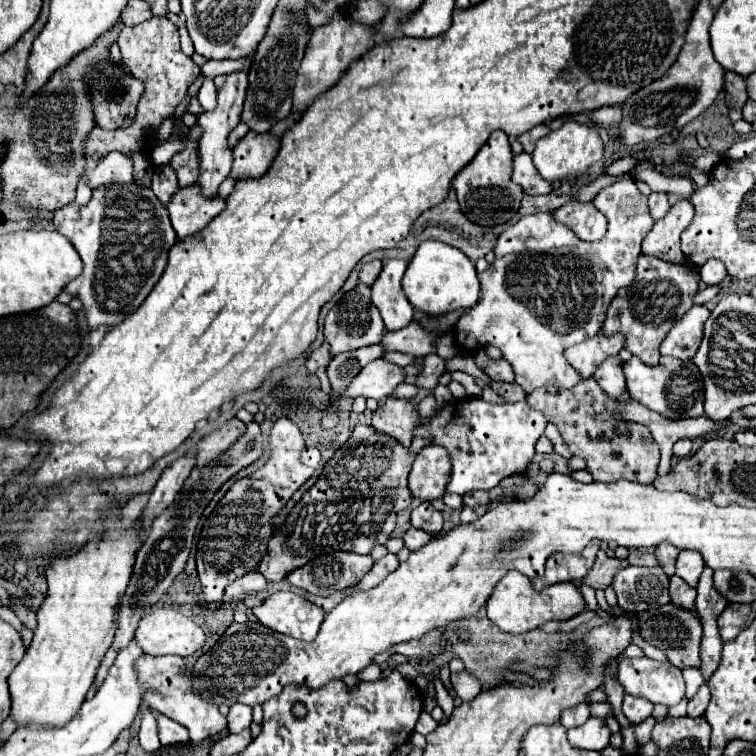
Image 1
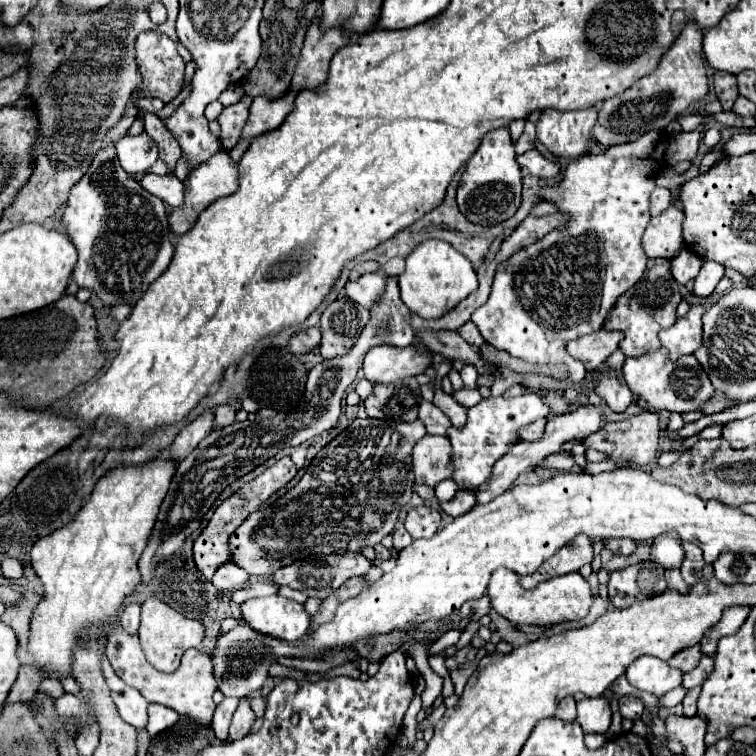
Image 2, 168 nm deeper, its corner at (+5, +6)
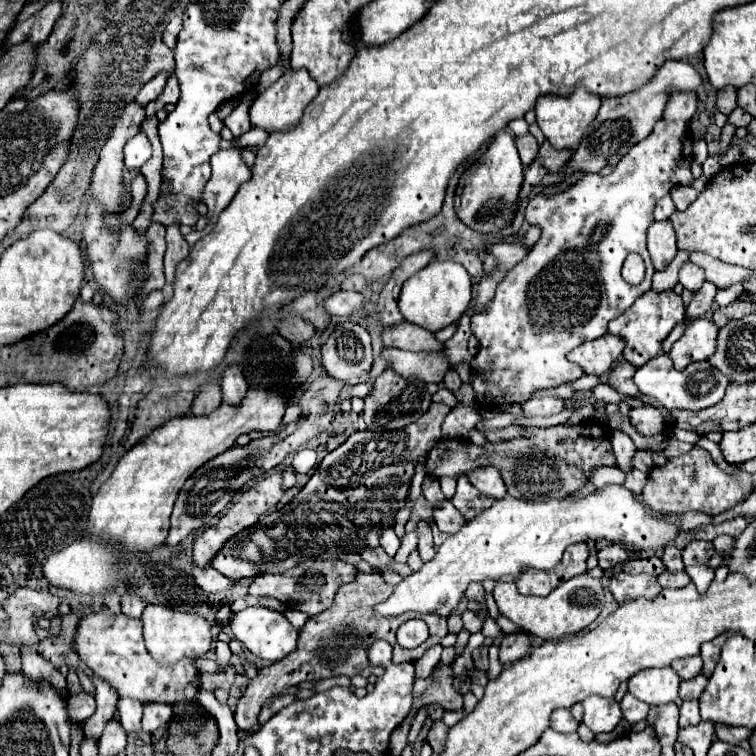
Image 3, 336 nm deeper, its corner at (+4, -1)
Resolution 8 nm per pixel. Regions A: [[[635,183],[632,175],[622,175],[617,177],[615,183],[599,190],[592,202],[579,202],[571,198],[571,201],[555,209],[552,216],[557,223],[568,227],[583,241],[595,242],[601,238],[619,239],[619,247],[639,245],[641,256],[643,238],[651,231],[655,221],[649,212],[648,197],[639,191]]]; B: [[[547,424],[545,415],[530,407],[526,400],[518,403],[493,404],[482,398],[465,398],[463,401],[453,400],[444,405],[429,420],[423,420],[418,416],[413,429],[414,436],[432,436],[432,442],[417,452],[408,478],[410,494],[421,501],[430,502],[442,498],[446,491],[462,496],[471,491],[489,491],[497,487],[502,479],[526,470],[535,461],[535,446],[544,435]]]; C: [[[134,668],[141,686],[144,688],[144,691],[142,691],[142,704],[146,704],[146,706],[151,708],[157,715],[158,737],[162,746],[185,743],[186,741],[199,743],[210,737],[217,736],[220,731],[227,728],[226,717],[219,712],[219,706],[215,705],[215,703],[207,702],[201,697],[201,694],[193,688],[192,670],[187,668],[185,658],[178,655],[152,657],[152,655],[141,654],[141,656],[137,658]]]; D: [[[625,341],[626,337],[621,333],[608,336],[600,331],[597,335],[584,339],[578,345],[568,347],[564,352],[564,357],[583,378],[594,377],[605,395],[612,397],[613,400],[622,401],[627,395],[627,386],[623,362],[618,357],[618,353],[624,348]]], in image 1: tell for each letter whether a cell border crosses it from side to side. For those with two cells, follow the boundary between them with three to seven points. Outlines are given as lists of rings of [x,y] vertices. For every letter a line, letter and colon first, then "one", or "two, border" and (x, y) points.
A: two, border (592, 202), (606, 219), (606, 231), (602, 237)
B: two, border (431, 443), (439, 444), (449, 456), (450, 471), (448, 482), (445, 485), (446, 490)
C: two, border (157, 715), (163, 713), (179, 722), (188, 731), (190, 740)
D: two, border (617, 355), (609, 356), (594, 371), (593, 376)

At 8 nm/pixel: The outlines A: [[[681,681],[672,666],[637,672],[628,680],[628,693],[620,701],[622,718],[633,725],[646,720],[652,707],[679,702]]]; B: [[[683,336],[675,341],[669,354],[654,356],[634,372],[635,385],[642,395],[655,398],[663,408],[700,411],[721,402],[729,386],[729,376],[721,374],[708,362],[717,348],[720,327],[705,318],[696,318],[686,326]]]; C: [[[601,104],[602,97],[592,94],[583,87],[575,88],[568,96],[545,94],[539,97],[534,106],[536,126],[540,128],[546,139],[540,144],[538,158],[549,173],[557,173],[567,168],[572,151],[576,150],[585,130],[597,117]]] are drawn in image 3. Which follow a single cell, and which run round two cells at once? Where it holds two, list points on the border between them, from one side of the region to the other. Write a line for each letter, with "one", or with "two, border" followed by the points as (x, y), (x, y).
A: two, border (628, 693), (640, 699), (652, 706)
B: two, border (668, 354), (673, 365), (678, 370), (683, 369), (693, 361), (707, 361)
C: two, border (546, 138), (556, 149), (568, 148), (571, 151)

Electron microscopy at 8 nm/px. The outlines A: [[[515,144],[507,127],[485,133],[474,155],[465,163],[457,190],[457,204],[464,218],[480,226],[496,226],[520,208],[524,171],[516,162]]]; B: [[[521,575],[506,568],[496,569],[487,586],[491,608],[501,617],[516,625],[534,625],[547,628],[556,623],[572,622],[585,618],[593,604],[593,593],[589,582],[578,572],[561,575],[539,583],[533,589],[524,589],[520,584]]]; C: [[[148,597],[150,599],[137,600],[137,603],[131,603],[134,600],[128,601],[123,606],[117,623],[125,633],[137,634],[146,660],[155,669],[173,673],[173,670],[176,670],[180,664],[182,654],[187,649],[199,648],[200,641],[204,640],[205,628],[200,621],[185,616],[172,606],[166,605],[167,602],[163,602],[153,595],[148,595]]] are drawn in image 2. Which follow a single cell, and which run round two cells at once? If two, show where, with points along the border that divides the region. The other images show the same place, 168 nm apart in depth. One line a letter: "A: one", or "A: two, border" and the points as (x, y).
A: one
B: one
C: two, border (140, 601), (140, 622), (137, 633)

